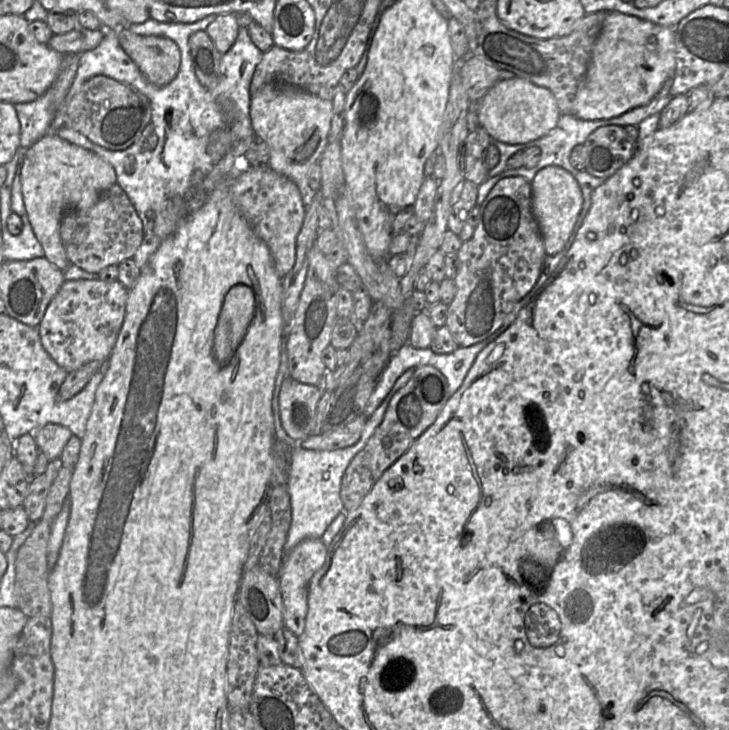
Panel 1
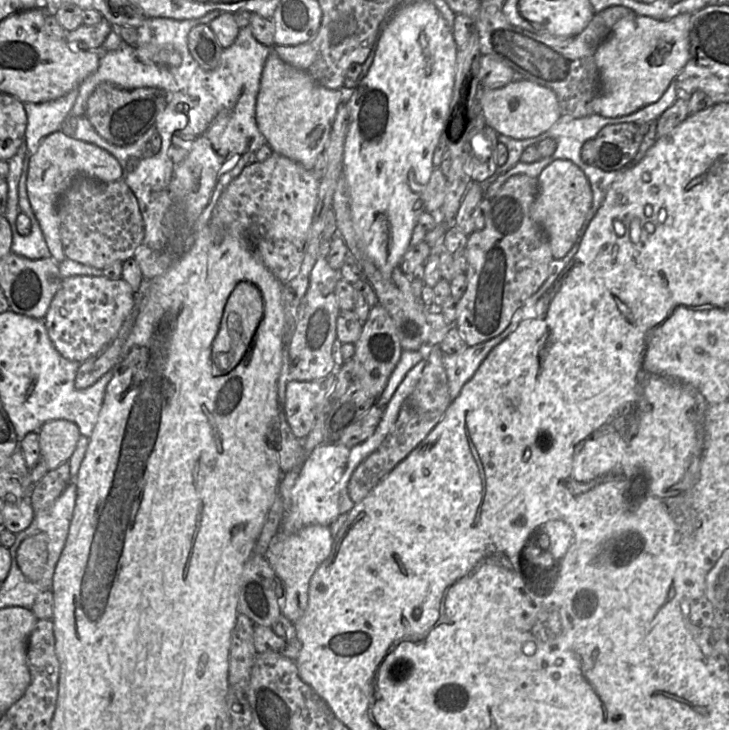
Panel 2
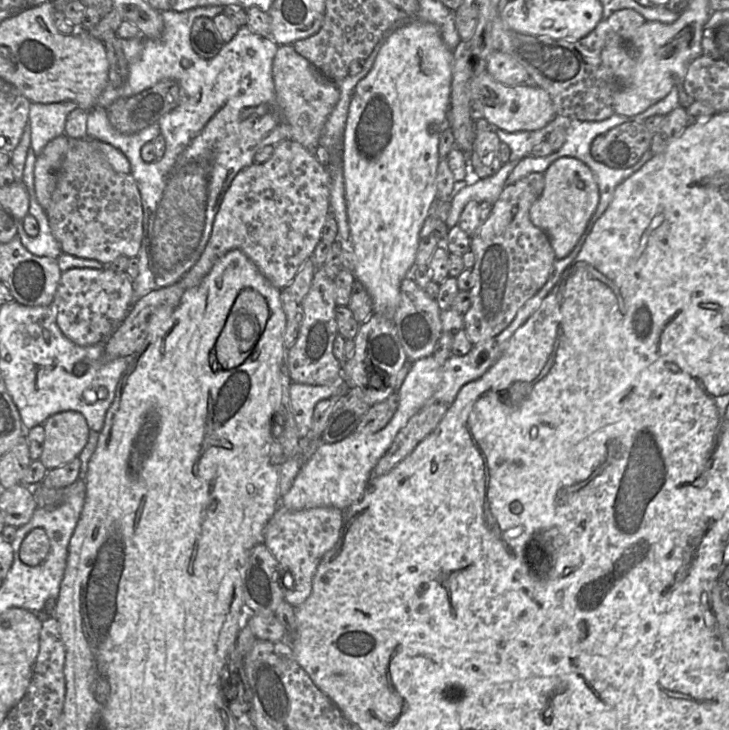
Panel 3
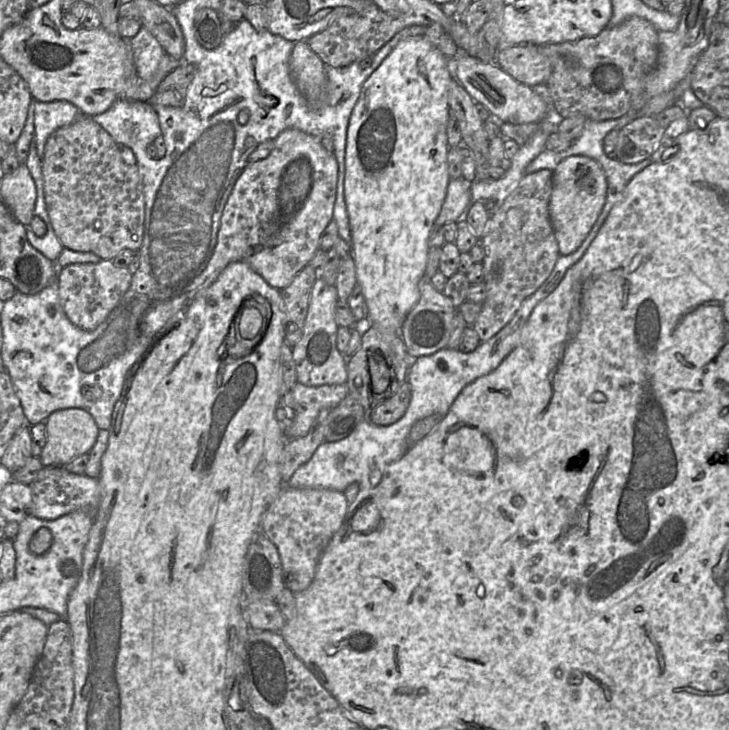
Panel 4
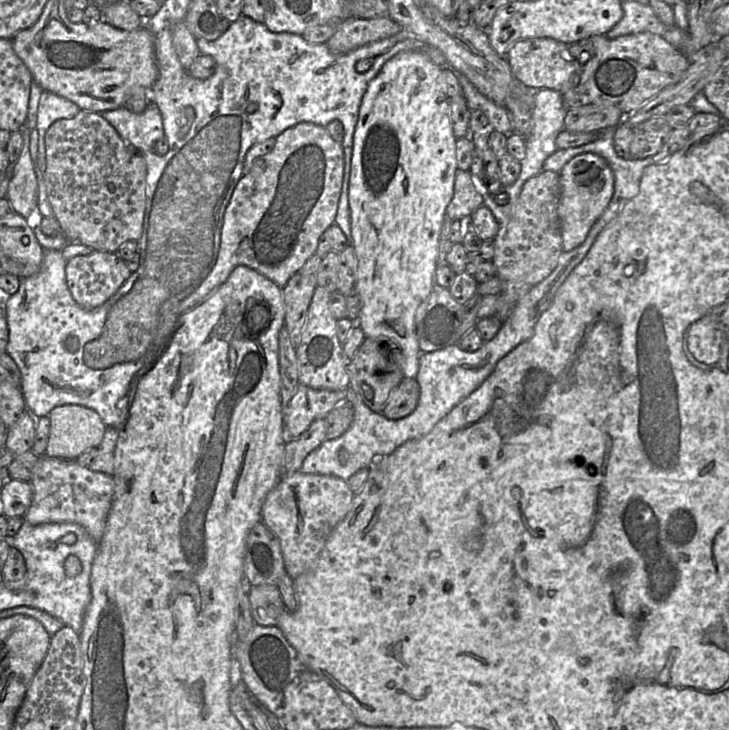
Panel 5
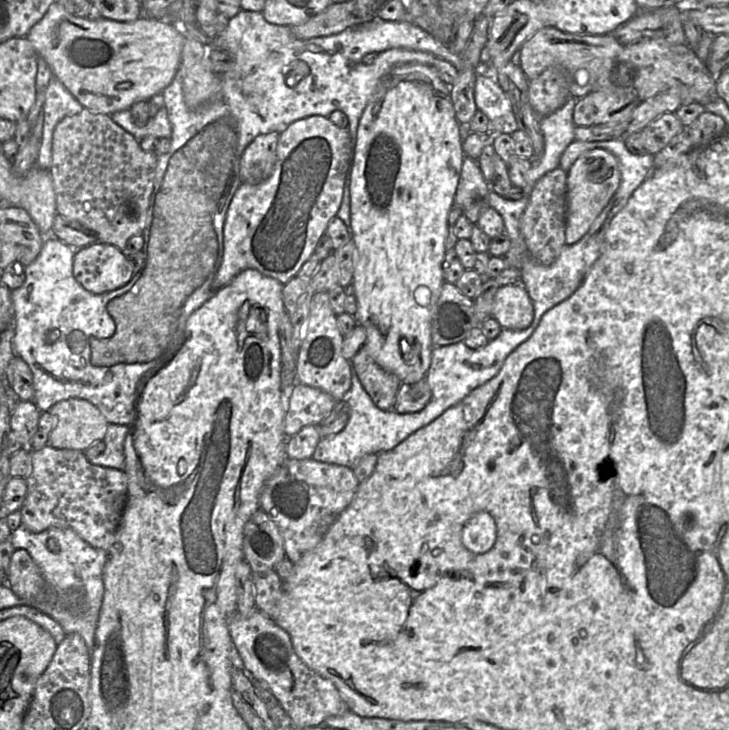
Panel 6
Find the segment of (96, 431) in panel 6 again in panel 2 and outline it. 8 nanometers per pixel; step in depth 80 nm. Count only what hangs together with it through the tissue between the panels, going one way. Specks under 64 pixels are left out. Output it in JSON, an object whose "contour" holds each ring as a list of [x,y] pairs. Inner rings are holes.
{"contour":[[[65,419],[51,420],[43,424],[39,431],[40,455],[48,470],[68,462],[80,437],[78,426]]]}

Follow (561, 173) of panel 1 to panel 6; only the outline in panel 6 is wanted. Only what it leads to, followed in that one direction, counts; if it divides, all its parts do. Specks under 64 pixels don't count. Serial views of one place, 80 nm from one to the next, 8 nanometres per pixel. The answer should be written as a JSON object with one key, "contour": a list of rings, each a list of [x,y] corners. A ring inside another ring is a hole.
{"contour":[[[598,148],[577,158],[567,172],[566,245],[575,244],[588,232],[593,221],[616,193],[620,181],[618,160],[611,152]]]}

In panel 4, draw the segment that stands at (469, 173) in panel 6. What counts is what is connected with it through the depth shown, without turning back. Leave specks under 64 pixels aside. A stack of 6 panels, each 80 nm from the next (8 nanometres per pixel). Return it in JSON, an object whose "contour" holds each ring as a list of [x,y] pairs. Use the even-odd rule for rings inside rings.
{"contour":[[[463,177],[450,180],[444,203],[432,229],[436,226],[444,226],[445,223],[465,219],[467,210],[473,204],[470,192],[471,184],[471,181]]]}

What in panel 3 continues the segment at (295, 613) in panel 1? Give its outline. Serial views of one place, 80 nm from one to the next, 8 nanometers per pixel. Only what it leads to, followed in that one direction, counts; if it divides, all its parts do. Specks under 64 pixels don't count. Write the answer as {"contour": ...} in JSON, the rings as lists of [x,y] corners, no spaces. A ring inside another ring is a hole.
{"contour":[[[279,507],[266,525],[263,543],[278,562],[283,597],[293,607],[302,604],[312,592],[312,582],[322,557],[335,545],[343,526],[343,511],[335,507],[287,510]]]}

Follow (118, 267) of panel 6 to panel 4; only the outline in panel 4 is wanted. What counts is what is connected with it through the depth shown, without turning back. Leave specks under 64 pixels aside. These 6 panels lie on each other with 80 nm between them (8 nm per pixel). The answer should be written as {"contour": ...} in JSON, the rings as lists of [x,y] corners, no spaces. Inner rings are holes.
{"contour":[[[111,260],[73,263],[58,269],[58,290],[62,308],[74,325],[88,331],[94,330],[106,320],[128,290],[132,279],[127,267],[118,268]]]}

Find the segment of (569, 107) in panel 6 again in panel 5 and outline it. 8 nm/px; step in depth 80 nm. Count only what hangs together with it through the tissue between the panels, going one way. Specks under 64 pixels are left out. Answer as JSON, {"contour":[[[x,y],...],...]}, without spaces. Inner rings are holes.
{"contour":[[[540,88],[535,90],[534,94],[534,107],[532,111],[532,130],[531,133],[526,136],[526,155],[521,162],[521,172],[517,180],[509,186],[502,186],[501,192],[505,192],[509,196],[508,202],[514,202],[519,197],[524,183],[538,175],[543,170],[543,164],[545,160],[558,150],[556,146],[556,138],[558,134],[565,130],[564,119],[567,114],[567,110],[563,106],[562,95],[559,91]]]}

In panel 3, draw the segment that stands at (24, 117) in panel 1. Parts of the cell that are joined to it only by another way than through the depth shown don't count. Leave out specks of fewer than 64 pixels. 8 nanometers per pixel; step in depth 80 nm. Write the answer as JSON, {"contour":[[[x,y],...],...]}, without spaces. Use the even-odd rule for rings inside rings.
{"contour":[[[66,101],[50,104],[31,103],[29,124],[31,127],[31,148],[38,156],[53,139],[65,135],[68,115],[76,110],[75,102]]]}

